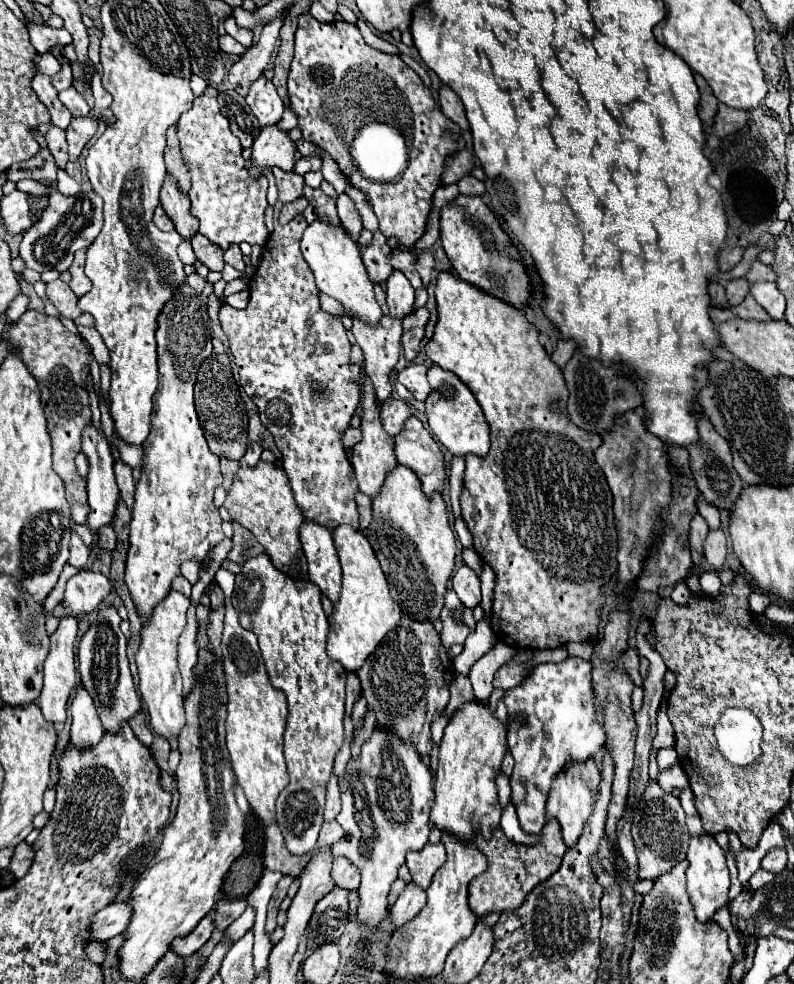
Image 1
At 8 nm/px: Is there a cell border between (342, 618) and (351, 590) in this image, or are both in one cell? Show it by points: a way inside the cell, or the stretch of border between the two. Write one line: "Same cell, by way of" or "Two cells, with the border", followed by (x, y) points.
Same cell, by way of (344, 604)

